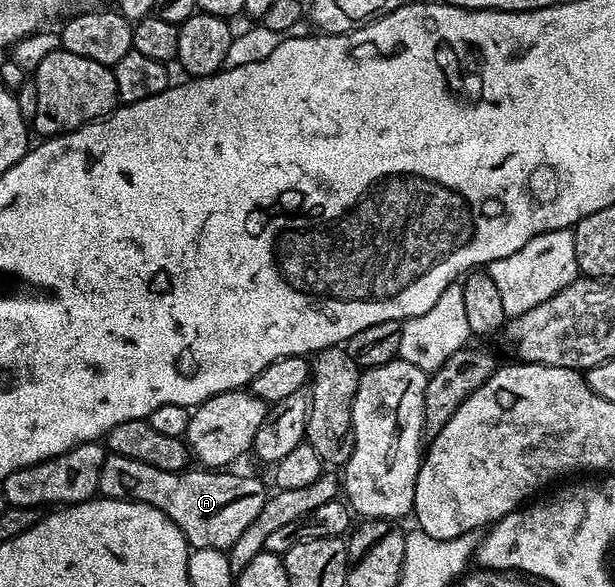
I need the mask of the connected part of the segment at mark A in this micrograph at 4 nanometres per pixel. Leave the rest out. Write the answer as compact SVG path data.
M108 455L101 466L101 482L98 495L109 500L132 500L161 510L181 530L191 548L231 549L237 538L252 525L265 506L269 489L255 476L238 476L235 470L198 470L199 472L170 472L161 470L149 462L137 462L137 458Z

